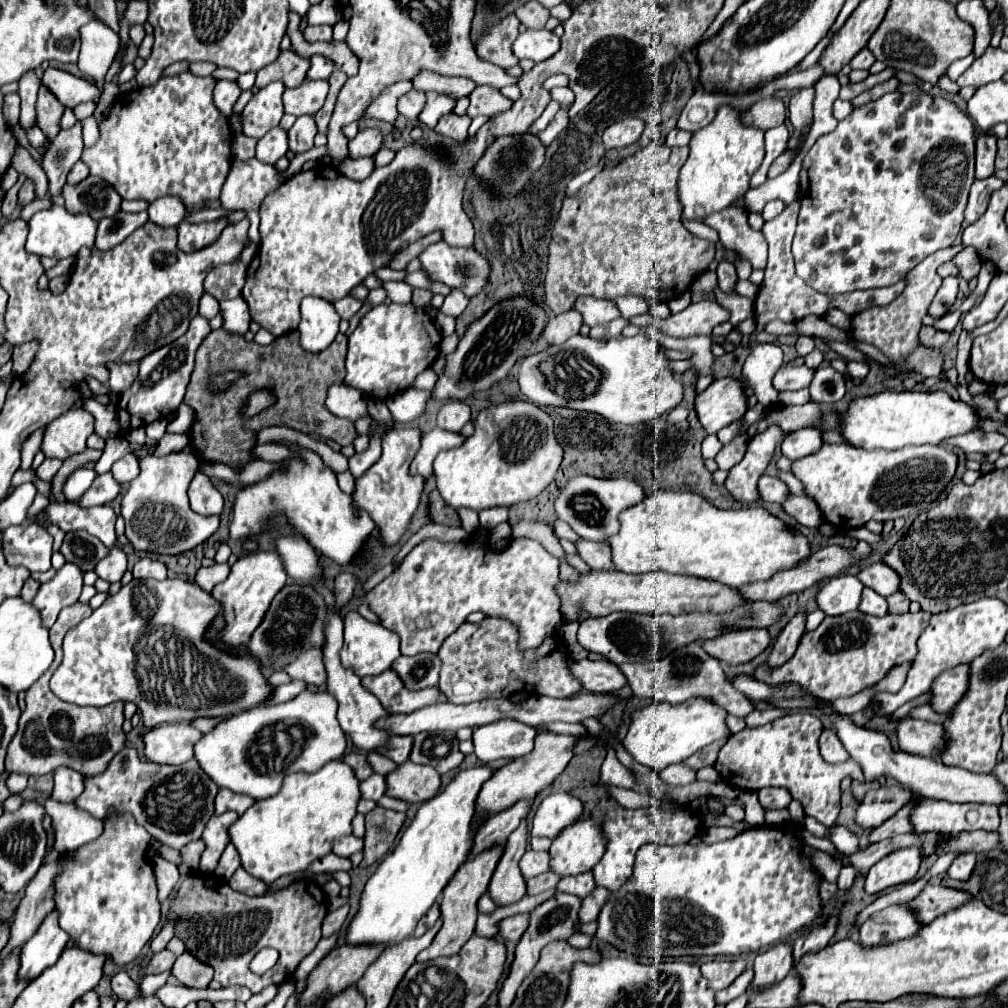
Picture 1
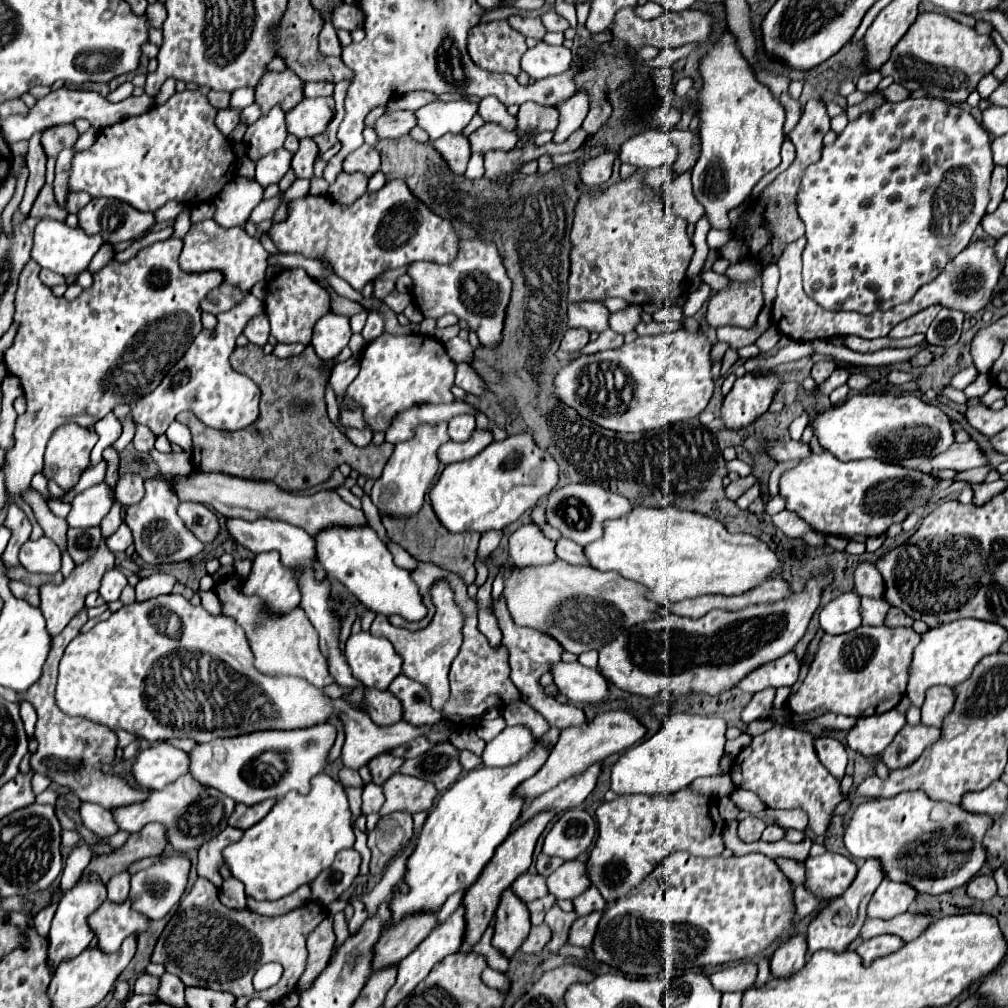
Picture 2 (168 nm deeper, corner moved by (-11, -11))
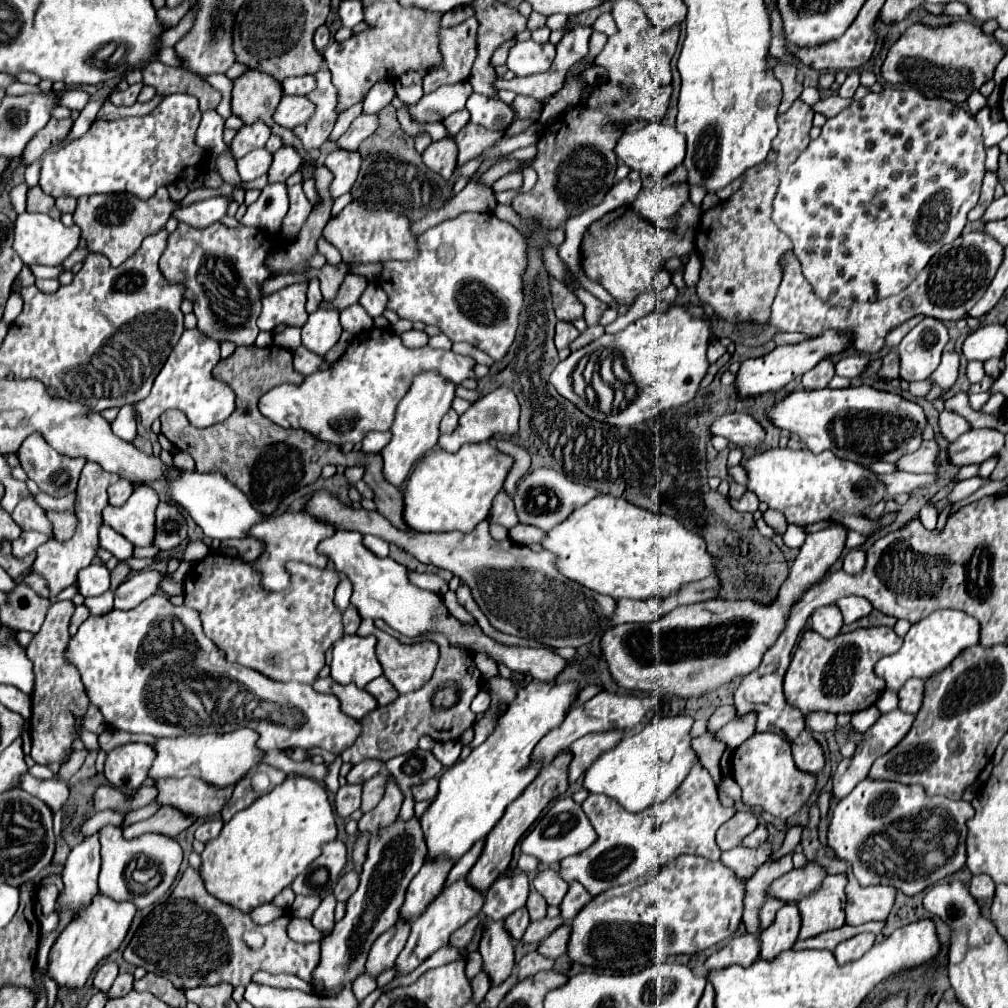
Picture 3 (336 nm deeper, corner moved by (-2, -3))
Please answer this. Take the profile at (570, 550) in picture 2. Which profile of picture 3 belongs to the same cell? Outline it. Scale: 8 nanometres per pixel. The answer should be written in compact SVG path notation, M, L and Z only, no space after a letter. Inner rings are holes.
M517 524L509 530L509 538L517 544L525 544L525 546L531 546L531 544L541 544L543 542L543 536L547 532L541 530L541 528L535 528L535 526L527 526L527 524Z

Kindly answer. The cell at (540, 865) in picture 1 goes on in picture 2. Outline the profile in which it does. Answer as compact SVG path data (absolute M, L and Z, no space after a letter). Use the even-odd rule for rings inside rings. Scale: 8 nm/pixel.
M522 874L522 876L516 878L516 882L512 882L510 890L514 892L514 896L518 896L522 902L528 904L528 902L548 894L544 880L546 878L540 876L540 874Z

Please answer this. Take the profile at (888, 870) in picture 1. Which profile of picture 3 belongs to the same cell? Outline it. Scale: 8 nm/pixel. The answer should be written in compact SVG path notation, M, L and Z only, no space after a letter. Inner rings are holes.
M851 876L847 884L847 924L865 924L871 920L885 920L895 904L897 890L891 886L875 884L869 888L859 886Z

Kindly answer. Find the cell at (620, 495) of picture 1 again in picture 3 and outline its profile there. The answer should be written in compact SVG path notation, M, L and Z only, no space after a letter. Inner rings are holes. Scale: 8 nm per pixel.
M539 468L521 480L513 502L515 502L515 510L519 514L521 524L533 524L537 528L551 530L563 520L567 520L571 512L575 512L577 508L581 508L587 500L593 500L595 496L599 496L599 490L585 484L575 484L551 468Z

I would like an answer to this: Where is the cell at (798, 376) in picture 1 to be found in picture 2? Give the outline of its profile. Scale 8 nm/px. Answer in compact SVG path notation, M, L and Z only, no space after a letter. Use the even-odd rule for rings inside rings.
M804 412L800 417L796 418L789 427L790 436L793 440L800 440L804 429L810 421L809 413Z

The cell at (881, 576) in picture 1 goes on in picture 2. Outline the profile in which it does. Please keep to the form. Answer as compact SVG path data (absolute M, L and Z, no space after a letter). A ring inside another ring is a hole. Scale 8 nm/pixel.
M860 562L856 572L854 572L854 590L860 596L868 598L882 598L884 596L884 580L880 572L876 570L874 564L870 562Z

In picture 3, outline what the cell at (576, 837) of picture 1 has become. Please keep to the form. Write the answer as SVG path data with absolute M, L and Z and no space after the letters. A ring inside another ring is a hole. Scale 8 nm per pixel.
M543 868L535 880L533 886L537 888L537 892L543 894L543 898L547 900L547 904L561 904L563 896L567 894L569 884L557 874L557 868Z

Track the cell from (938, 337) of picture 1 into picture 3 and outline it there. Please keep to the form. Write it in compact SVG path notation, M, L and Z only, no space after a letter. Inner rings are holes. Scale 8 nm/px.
M895 348L883 358L883 366L879 370L879 376L883 376L883 378L897 378L899 376L899 352Z

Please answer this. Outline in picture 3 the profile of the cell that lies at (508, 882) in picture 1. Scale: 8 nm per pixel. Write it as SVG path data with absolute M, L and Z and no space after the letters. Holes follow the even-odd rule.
M483 920L483 934L479 940L479 954L483 956L483 970L491 976L493 984L501 984L515 966L515 944L507 930L503 928L503 920Z

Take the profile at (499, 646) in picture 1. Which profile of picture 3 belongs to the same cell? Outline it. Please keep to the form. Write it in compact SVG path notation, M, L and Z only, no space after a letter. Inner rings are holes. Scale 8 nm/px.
M433 634L431 638L439 644L439 650L441 650L439 664L435 668L433 678L421 690L403 694L395 702L387 706L379 706L375 712L367 714L361 720L363 724L361 736L351 748L347 748L341 754L343 762L359 764L361 760L367 760L367 758L379 758L387 762L389 758L415 750L423 734L429 734L439 742L459 740L459 736L473 726L477 716L471 712L469 706L471 706L471 700L481 690L483 676L479 668L475 666L473 656L467 656L467 652L463 652L461 648L455 648L455 644L447 640L447 636Z

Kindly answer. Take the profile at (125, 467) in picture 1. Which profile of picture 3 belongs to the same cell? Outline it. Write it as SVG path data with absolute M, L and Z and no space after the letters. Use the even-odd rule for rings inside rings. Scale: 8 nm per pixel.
M117 480L115 484L111 484L111 488L107 492L109 492L109 504L121 506L131 496L133 484L127 482L127 480Z

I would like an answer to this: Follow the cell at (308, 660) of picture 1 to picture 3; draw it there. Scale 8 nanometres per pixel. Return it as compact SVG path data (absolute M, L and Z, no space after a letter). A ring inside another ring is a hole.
M209 554L193 564L185 578L185 606L201 614L205 634L227 654L227 660L255 668L273 680L311 684L325 666L325 652L343 636L341 614L333 604L333 592L339 584L339 576L331 568L321 570L301 562L291 562L287 568L293 576L291 586L283 592L267 592L261 588L259 576L249 562L227 554Z

